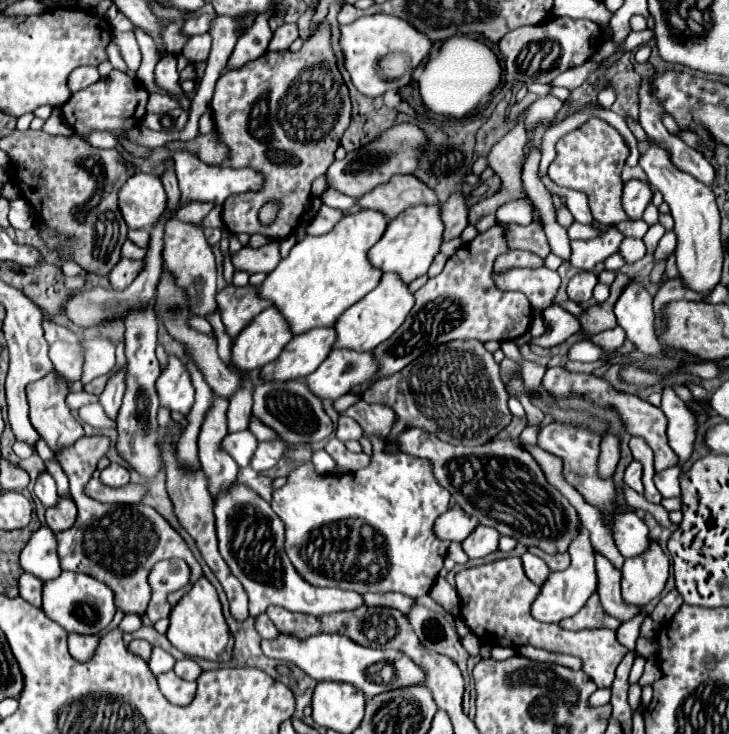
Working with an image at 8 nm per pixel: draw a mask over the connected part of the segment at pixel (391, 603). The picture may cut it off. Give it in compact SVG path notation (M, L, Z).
M364 594L364 602L368 606L384 606L384 608L396 608L404 614L408 614L412 610L412 606L416 604L412 598L404 596L404 594Z

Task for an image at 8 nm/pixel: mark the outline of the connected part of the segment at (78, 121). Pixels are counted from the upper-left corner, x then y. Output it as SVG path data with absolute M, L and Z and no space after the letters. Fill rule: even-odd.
M112 70L106 78L100 78L92 86L76 92L64 106L62 114L66 122L76 130L76 134L88 134L92 130L112 130L118 132L120 128L138 126L142 116L146 114L146 102L148 102L148 90L134 82L126 72Z

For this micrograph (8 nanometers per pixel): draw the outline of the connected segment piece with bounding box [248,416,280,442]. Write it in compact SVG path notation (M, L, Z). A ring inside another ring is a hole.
M250 416L250 424L248 424L248 430L256 436L258 442L268 442L268 440L280 440L280 436L270 428L266 426L264 422L260 422L256 416Z

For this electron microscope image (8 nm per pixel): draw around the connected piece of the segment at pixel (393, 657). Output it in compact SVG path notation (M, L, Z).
M282 632L274 640L262 640L262 652L268 658L282 660L288 664L298 666L314 680L336 680L336 682L348 682L362 690L366 698L372 698L380 692L386 692L388 688L400 688L408 684L424 684L424 674L420 672L420 666L408 660L402 652L396 650L374 650L364 648L356 642L352 642L348 636L342 634L316 634L308 638L298 638L294 634Z

